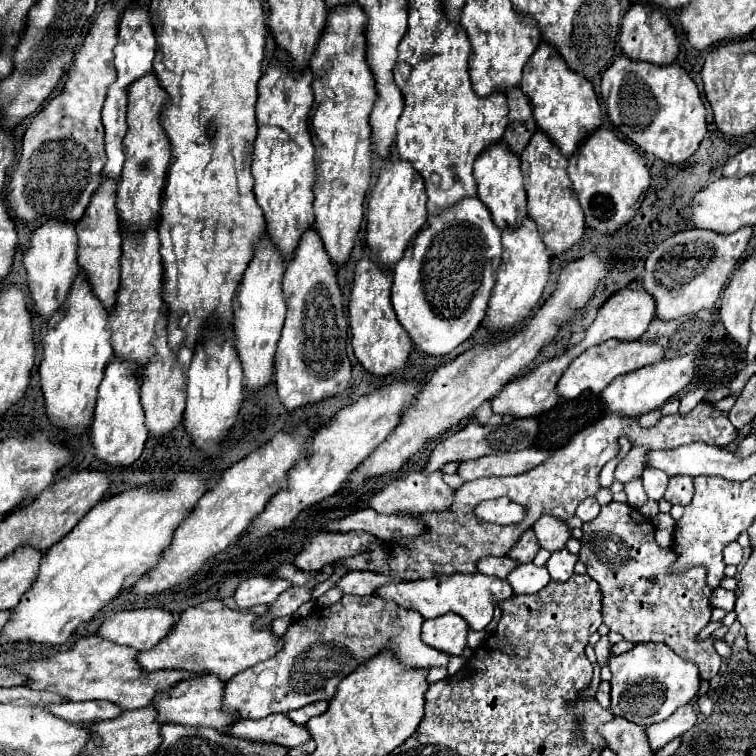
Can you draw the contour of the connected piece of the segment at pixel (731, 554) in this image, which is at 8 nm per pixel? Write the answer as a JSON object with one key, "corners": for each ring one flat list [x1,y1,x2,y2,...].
{"corners":[[731,542,731,544,727,544,725,546,725,550,723,550,723,558,725,558,725,564,739,564,741,562,741,556,743,556,743,552,741,552,741,546,737,544,737,542]]}

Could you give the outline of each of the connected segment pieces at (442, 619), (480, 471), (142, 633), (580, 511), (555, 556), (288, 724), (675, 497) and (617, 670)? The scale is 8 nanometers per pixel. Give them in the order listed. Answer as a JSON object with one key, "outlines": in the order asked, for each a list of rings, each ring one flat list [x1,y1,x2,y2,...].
{"outlines":[[[445,614,433,620,425,620,421,628,421,638,425,644,447,652,447,654,461,654,467,648,467,624,461,616]],[[525,448,519,452,505,452,505,454,493,454,493,456,483,456,477,460,463,462,459,466,459,476,469,482,485,476,515,476,523,474,545,460,549,460,551,452,543,448]],[[159,608,123,610,103,622,99,636,137,650,151,650,159,640,171,634,175,620,179,620,177,614]],[[587,498,585,502,579,504,579,508,577,508,577,516,579,516,583,522,591,522,593,518,597,518,599,510,601,510,599,502,597,502,595,498]],[[567,548,553,552,549,562,547,562,547,570,551,574,553,580,557,582,567,582,573,576,573,566,577,564,577,556,573,556]],[[267,716,261,720,237,720,229,734,245,738,245,740,259,740,259,742,275,742,289,748,295,748,311,738,307,726,299,726,287,716]],[[673,476,669,480,665,500,669,500,671,504,687,506,693,500,693,494,695,494,695,486,693,486,691,476]],[[663,642,637,644,633,646,633,650,621,656,613,656,609,668,613,672,611,712,645,728,669,718,679,706,689,704,697,696,701,684,697,664,677,656]]]}

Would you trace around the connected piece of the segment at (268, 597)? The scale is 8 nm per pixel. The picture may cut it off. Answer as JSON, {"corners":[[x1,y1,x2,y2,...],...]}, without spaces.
{"corners":[[255,576,249,580,243,580,235,592,235,602,239,608,253,608,257,604,271,604,283,594,287,588,291,588,289,580,281,578,263,578]]}

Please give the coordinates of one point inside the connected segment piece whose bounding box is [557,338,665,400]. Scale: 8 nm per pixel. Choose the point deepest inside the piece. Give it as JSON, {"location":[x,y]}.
{"location":[613,358]}

